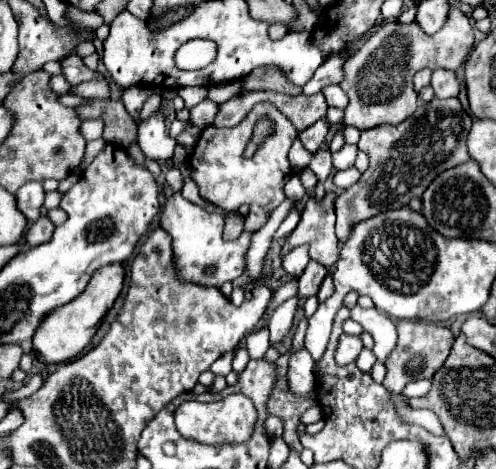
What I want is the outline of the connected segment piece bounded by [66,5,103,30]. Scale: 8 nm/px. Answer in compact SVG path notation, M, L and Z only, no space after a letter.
M73 5L68 6L66 18L78 26L95 30L103 24L103 18L96 12L84 12Z

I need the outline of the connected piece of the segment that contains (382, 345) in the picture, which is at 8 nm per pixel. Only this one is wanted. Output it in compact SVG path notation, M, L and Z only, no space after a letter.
M360 306L352 308L352 320L360 322L368 334L374 338L374 354L380 362L386 360L386 356L396 346L396 326L394 320L390 320L386 314L378 312L376 308L364 310Z

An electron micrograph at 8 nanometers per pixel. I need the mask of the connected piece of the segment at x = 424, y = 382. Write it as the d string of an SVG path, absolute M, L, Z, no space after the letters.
M428 379L414 380L403 389L401 394L406 398L421 397L429 392L431 385L431 380Z

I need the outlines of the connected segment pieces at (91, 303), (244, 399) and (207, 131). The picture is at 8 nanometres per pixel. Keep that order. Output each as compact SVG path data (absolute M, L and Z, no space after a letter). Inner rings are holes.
M110 264L110 266L100 268L94 274L88 288L82 292L82 296L78 296L70 304L64 304L62 308L56 308L56 312L52 312L34 334L34 350L42 356L42 360L46 364L60 364L60 362L68 362L76 358L78 354L82 354L84 348L92 344L102 318L116 302L118 294L122 292L122 286L124 286L122 264Z
M232 394L232 396L226 396L224 400L212 402L212 404L200 404L196 400L184 402L176 408L174 418L176 418L178 432L200 444L242 444L254 432L256 406L248 396Z
M256 104L250 114L234 128L222 128L216 130L214 126L208 126L202 130L194 152L190 156L192 166L192 180L200 188L200 196L210 200L216 206L222 206L228 212L234 212L238 206L248 204L250 214L246 216L246 230L258 230L268 222L268 216L272 208L276 208L286 196L284 196L284 184L288 172L292 172L288 162L288 150L298 136L298 130L294 124L284 118L284 114L274 104ZM268 114L274 124L276 132L256 150L252 158L244 158L244 148L252 136L252 128L258 122L260 116Z

